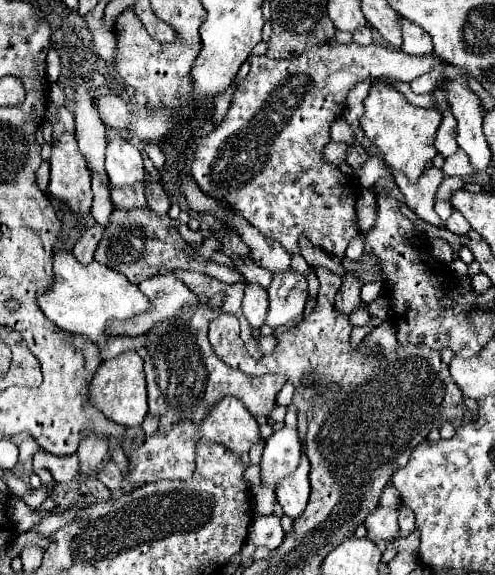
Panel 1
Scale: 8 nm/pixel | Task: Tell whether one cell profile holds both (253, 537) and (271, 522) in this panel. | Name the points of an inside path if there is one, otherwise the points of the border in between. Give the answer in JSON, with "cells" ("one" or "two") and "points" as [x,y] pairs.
{"cells":"one","points":[[261,531]]}

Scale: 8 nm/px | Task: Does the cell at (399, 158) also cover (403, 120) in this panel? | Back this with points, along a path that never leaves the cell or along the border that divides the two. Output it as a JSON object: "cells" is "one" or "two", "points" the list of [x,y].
{"cells":"one","points":[[401,152],[401,129]]}

